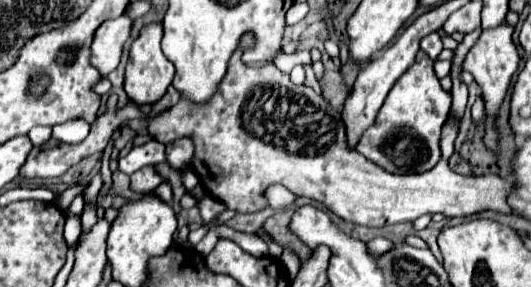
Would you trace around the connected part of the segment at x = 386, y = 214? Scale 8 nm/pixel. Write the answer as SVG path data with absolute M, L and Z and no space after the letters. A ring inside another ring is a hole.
M238 58L236 62L230 60L228 72L218 84L216 94L204 102L186 102L180 98L176 106L172 106L168 112L162 112L158 116L148 116L135 105L126 105L123 108L116 106L118 96L112 94L106 104L106 112L98 116L98 120L92 124L90 134L80 144L60 144L56 140L48 140L40 148L32 148L24 166L20 168L20 178L56 178L62 176L68 168L76 166L82 158L92 156L96 152L102 152L112 136L112 132L126 120L142 118L148 122L148 132L162 144L174 142L182 136L190 136L196 146L196 160L192 160L192 170L198 174L200 184L206 192L210 192L214 198L222 200L230 210L234 212L256 212L260 208L266 208L268 202L264 198L264 190L270 184L282 184L296 196L308 196L312 200L318 200L330 208L336 216L342 220L362 224L362 226L386 226L386 224L398 224L398 222L412 222L422 214L436 214L442 212L444 216L466 216L476 214L482 210L498 210L508 214L510 208L506 206L506 194L514 188L510 182L502 180L500 176L486 174L486 176L462 176L450 170L448 158L454 154L454 140L458 134L458 122L450 124L442 130L442 158L440 162L422 174L388 174L384 168L376 166L374 162L366 160L356 150L348 150L348 144L344 142L344 124L340 122L340 112L332 110L328 102L318 96L312 88L306 86L294 86L290 82L288 74L282 74L272 62L256 68L248 68Z

